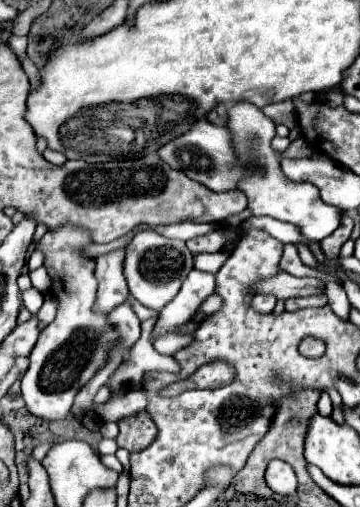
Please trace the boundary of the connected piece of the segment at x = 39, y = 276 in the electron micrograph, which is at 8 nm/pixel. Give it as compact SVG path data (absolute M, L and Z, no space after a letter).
M38 268L34 272L30 272L30 278L32 278L32 286L38 288L42 294L50 290L50 276L44 268Z

